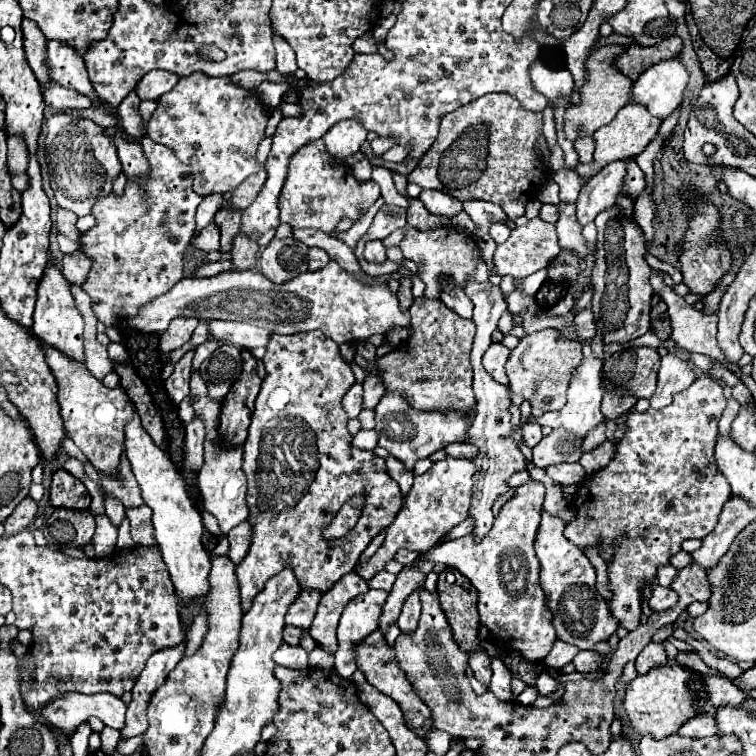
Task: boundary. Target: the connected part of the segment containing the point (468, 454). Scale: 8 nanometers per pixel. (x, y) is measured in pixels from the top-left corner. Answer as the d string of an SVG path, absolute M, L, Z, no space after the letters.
M450 444L450 446L446 446L446 454L454 456L454 458L474 460L474 454L478 454L478 450L474 450L474 446L470 446L470 444Z

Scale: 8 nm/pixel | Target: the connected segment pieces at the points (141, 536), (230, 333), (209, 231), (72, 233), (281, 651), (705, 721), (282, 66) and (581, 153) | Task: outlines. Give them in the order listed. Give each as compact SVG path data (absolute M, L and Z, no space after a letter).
M146 504L136 508L126 508L126 516L132 524L132 538L138 546L154 544L154 530L150 522L150 508Z
M206 320L212 338L238 346L238 348L258 348L266 346L272 332L262 330L248 322L224 322L224 320Z
M210 222L208 226L204 226L204 228L196 234L196 238L192 240L192 248L194 248L194 250L200 250L200 252L204 252L204 254L220 250L220 230L218 230L216 222Z
M58 208L56 210L56 228L58 228L58 232L60 234L64 234L64 236L68 236L70 240L74 240L74 242L78 242L78 238L80 238L80 232L76 230L76 216L74 214L70 214L68 210L62 210L62 208Z
M282 644L278 648L278 652L274 654L274 662L286 668L294 668L294 670L302 670L308 666L308 652L302 646L290 646L290 644Z
M714 710L714 714L712 712L706 712L702 716L696 716L696 718L688 720L686 726L682 726L678 730L680 736L688 736L688 738L714 736L716 732L718 732L718 726L716 726L716 710Z
M274 36L274 48L276 48L276 70L278 70L282 76L294 74L294 72L298 70L298 66L296 66L294 50L290 50L288 42Z
M582 136L578 140L574 140L574 150L578 152L578 158L582 164L590 164L592 162L592 152L594 152L594 140L588 136Z

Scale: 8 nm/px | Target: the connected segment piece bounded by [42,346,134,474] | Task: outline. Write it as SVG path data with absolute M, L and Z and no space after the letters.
M50 346L42 348L46 352L46 362L58 382L60 414L64 418L68 438L74 440L74 444L86 454L86 458L98 472L118 474L118 462L124 452L124 426L134 412L134 406L130 404L128 396L120 386L114 390L106 388L82 364L66 358L58 350L50 350Z

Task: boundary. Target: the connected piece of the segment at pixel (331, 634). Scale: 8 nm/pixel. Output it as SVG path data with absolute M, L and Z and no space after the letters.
M350 572L344 578L340 578L340 582L334 584L322 596L320 606L316 610L316 618L308 632L328 653L334 654L338 649L336 626L338 626L342 610L352 598L356 598L358 594L364 594L366 590L368 590L368 584L362 582L362 578L358 578L354 572Z

